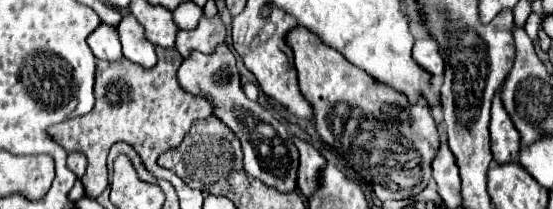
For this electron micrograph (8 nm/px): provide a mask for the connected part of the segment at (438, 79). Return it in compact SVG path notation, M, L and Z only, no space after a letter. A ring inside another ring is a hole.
M420 30L416 32L416 44L414 44L414 60L432 74L432 88L438 92L440 86L442 86L442 78L444 78L444 60L440 56L440 50L438 50L438 42L434 42L434 38L430 38L428 32Z

